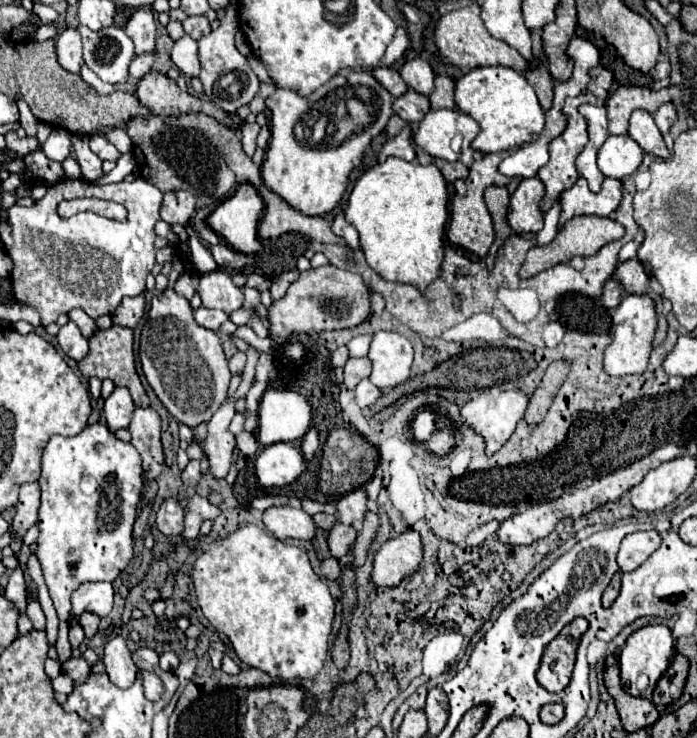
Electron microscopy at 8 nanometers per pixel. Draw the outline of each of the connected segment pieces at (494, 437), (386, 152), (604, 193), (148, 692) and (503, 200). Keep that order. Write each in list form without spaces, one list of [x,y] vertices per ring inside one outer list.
[[[483,390],[483,392],[475,394],[469,402],[465,402],[465,406],[461,408],[461,420],[465,426],[475,430],[485,440],[485,454],[491,456],[509,440],[517,422],[523,418],[525,408],[527,408],[527,396],[521,390],[499,392],[495,396],[493,396],[493,392]]]
[[[405,126],[397,136],[389,138],[385,142],[385,146],[379,152],[379,162],[385,162],[389,156],[397,156],[397,158],[403,158],[407,162],[415,160],[415,148],[413,148],[411,128],[409,126]]]
[[[577,178],[577,182],[561,194],[559,228],[573,216],[585,216],[585,214],[609,216],[611,212],[617,210],[619,202],[621,202],[621,182],[619,180],[605,178],[601,184],[601,190],[593,194],[587,188],[585,178]]]
[[[149,674],[147,680],[151,680],[151,682],[145,684],[145,696],[147,696],[149,700],[161,698],[161,694],[163,694],[163,690],[165,690],[165,688],[161,686],[161,680],[159,680],[155,674]]]
[[[489,186],[485,190],[485,204],[487,210],[491,212],[493,218],[493,228],[495,228],[495,242],[491,244],[489,252],[487,252],[487,268],[493,268],[493,258],[499,250],[499,246],[503,246],[505,238],[511,234],[511,228],[507,224],[507,206],[509,206],[509,192],[503,186]]]

